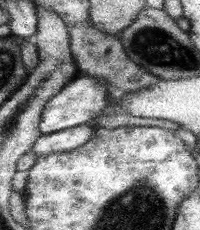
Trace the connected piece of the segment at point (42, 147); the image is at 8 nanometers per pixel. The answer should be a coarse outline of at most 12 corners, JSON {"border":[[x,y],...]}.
{"border":[[89,124],[43,134],[34,145],[37,160],[70,152],[90,142]]}

